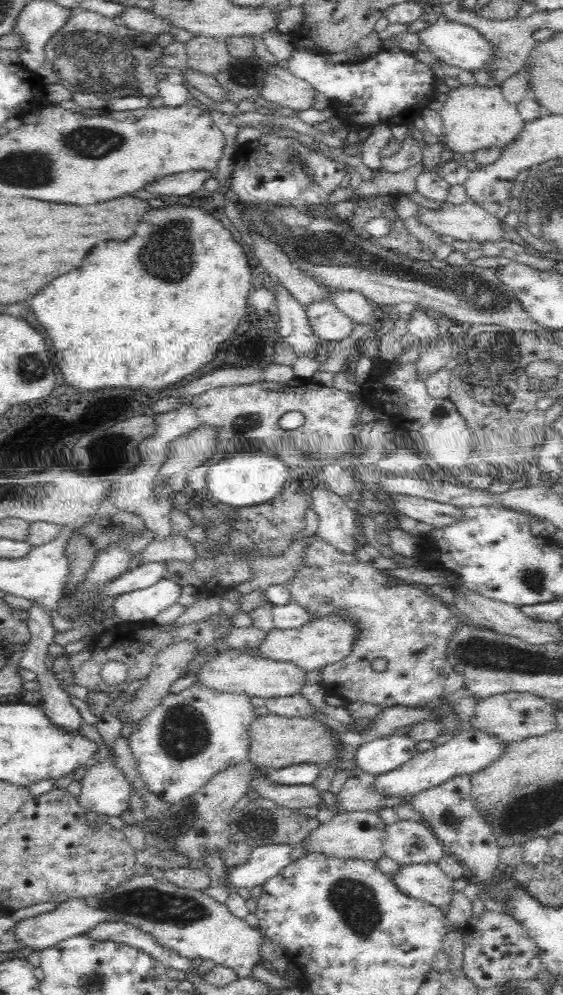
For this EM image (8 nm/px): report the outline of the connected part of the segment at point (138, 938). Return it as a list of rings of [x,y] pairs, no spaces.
[[[100,922],[96,926],[90,927],[85,932],[94,941],[114,941],[123,943],[127,949],[143,951],[149,955],[152,960],[161,962],[166,968],[174,968],[180,972],[192,972],[198,975],[199,971],[192,967],[192,961],[178,954],[176,950],[166,948],[158,943],[152,935],[136,928],[130,923],[118,922]]]

